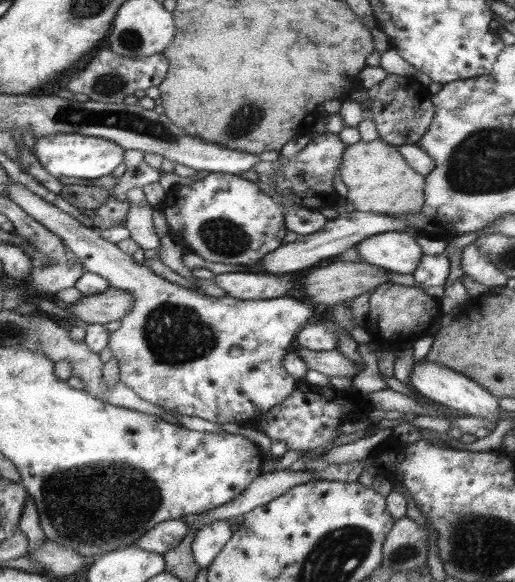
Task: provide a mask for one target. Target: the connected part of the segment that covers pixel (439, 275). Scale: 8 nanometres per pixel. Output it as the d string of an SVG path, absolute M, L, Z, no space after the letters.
M446 253L440 255L423 254L419 265L413 269L415 287L439 287L445 285L449 277L450 265Z

